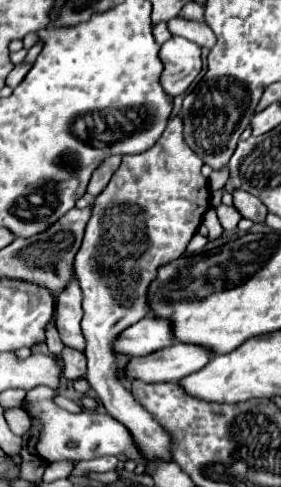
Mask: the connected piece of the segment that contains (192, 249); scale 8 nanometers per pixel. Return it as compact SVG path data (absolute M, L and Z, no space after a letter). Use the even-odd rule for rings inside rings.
M196 233L194 237L191 239L190 243L186 248L186 253L188 255L194 255L201 253L204 250L204 247L208 243L208 237L202 236L199 233Z

